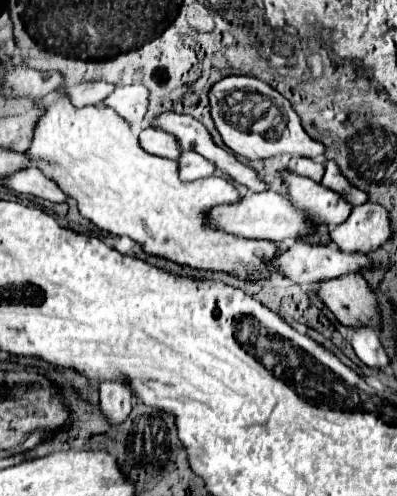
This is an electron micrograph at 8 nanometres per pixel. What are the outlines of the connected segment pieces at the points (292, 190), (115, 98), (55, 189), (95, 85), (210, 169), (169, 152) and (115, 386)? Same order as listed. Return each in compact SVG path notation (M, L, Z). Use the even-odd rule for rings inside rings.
M283 172L283 178L289 184L289 196L293 202L317 218L321 224L325 222L327 226L337 226L349 218L353 206L347 202L347 198L341 198L341 194L335 194L323 184L301 178L297 174Z
M141 84L119 86L101 102L101 106L113 108L131 126L135 122L141 122L143 116L145 116L145 110L147 110L147 88L141 86Z
M27 168L21 172L15 172L11 178L1 182L3 186L19 192L19 194L31 194L45 198L49 202L67 202L67 194L49 178L45 176L39 168Z
M81 82L73 88L65 90L65 96L73 102L73 106L89 106L99 104L115 86L107 82Z
M183 152L179 158L179 170L181 170L181 180L195 180L211 176L215 172L215 166L197 152Z
M155 128L143 130L139 134L139 144L149 154L155 154L161 158L177 160L181 154L181 146L177 146L177 138L173 138L173 134L165 134L165 130L155 130Z
M101 382L99 384L99 394L101 394L101 410L103 416L111 424L123 422L133 406L133 390L125 386L125 382Z

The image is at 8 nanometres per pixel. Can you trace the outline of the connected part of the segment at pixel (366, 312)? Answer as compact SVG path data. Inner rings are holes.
M347 274L321 282L319 298L343 326L381 326L377 296L361 274Z

